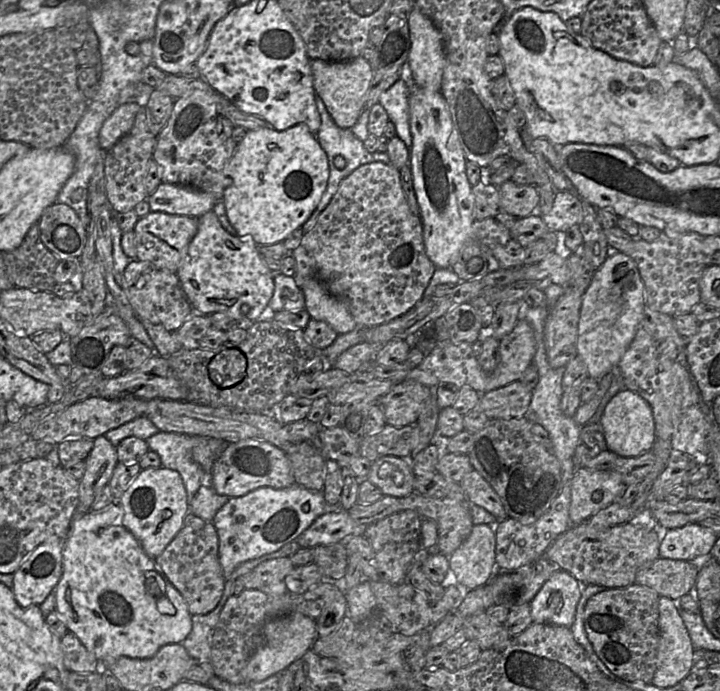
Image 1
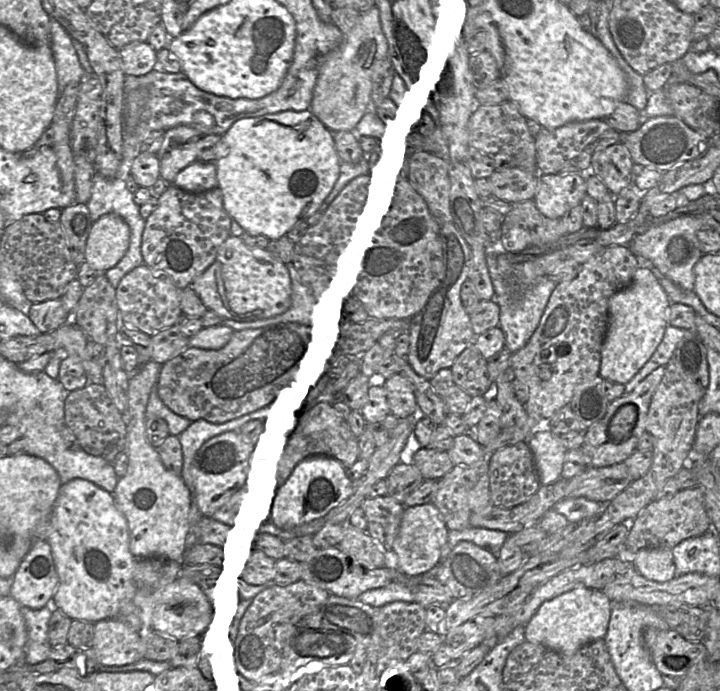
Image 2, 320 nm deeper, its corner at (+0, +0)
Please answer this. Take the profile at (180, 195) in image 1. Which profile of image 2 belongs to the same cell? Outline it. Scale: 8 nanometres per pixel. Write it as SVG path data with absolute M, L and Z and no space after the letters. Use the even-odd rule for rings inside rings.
M195 161L177 174L172 185L190 193L212 190L218 187L216 163Z

